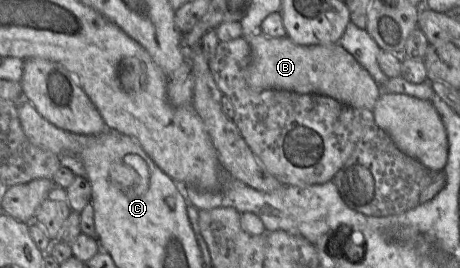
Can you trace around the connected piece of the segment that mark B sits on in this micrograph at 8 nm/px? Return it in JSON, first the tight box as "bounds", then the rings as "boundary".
{"bounds":[246,33,383,110],"boundary":[[[261,33],[246,40],[251,49],[247,84],[253,91],[274,89],[318,94],[355,108],[371,110],[383,93],[369,72],[338,43],[303,46],[294,43],[288,36],[274,38]]]}

